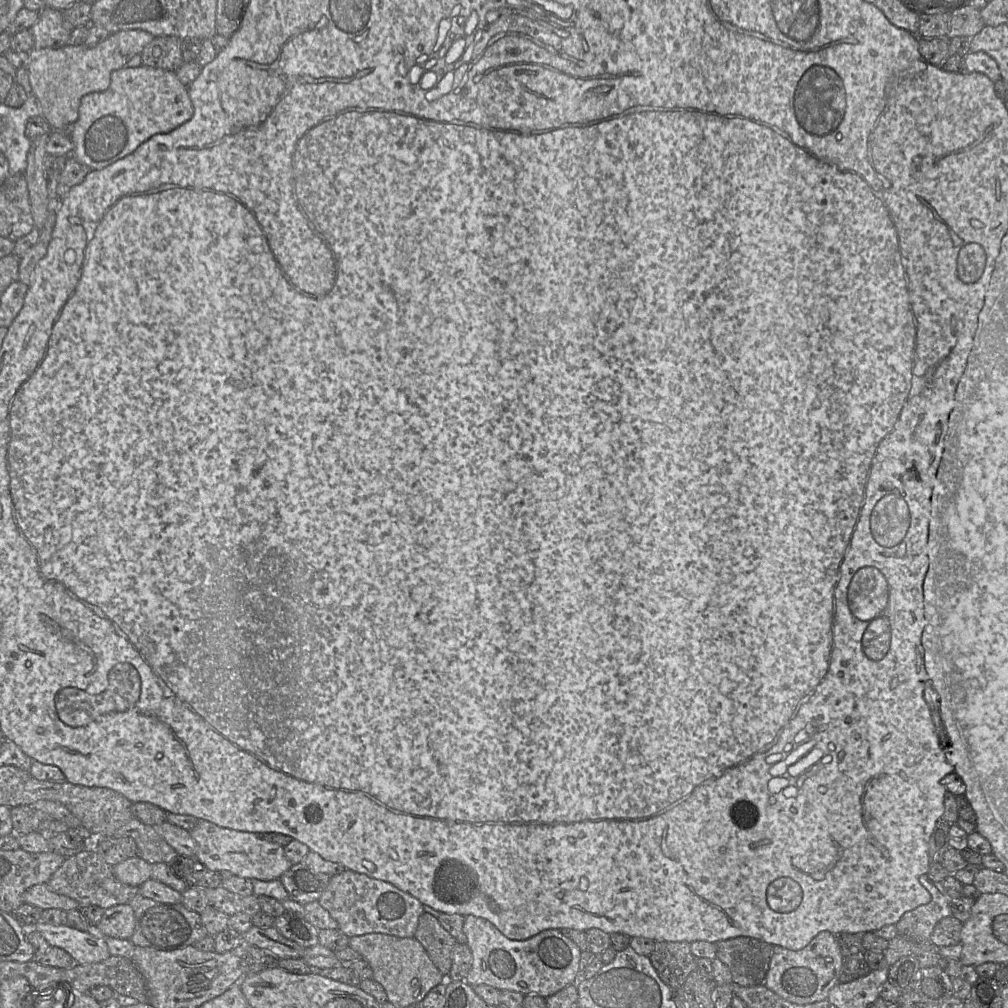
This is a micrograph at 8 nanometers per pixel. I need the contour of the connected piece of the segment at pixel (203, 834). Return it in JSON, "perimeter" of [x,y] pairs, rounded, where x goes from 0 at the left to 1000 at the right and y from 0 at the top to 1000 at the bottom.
{"perimeter":[[[197,813],[188,826],[194,835],[193,850],[209,864],[226,864],[242,872],[267,875],[277,873],[290,859],[282,841],[265,834],[260,827],[222,821],[204,813]]]}

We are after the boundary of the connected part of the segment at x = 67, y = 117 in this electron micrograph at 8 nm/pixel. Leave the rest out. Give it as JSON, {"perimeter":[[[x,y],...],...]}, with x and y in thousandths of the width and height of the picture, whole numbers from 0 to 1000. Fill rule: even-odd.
{"perimeter":[[[122,30],[109,34],[94,47],[64,45],[61,48],[33,48],[29,52],[28,73],[32,93],[38,101],[41,114],[52,129],[68,128],[76,120],[81,96],[102,91],[110,82],[110,73],[122,67],[134,55],[140,54],[153,36],[143,30]]]}

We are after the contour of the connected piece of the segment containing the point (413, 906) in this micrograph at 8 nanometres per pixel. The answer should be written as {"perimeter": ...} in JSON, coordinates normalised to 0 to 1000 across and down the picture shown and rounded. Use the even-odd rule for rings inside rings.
{"perimeter":[[[348,863],[329,869],[315,895],[334,914],[336,923],[346,931],[366,926],[410,931],[416,910],[421,906],[421,898],[407,887],[385,875]]]}

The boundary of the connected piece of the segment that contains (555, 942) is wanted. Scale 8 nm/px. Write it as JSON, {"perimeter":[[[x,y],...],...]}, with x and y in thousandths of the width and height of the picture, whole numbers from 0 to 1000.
{"perimeter":[[[461,909],[459,925],[469,947],[462,969],[468,979],[482,976],[495,982],[545,989],[575,970],[576,941],[555,922],[542,922],[522,933],[508,933],[483,912]]]}

